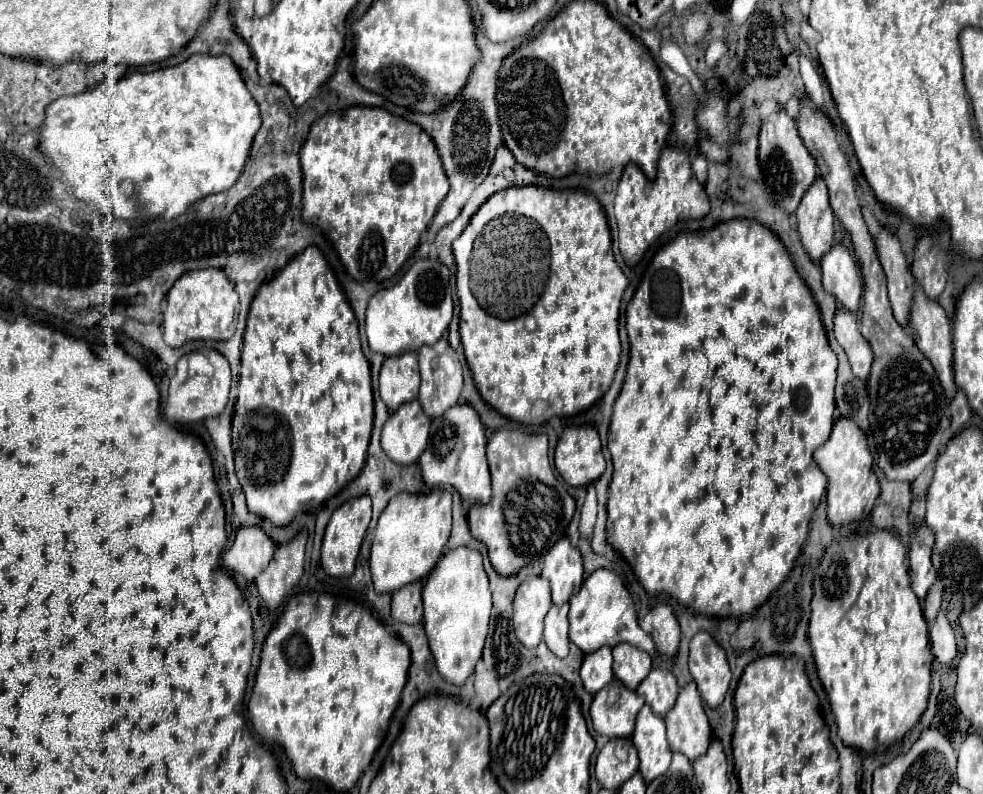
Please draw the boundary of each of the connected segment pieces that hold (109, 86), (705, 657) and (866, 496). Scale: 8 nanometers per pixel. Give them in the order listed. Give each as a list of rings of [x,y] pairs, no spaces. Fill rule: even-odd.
[[[193,55],[189,57],[185,63],[169,67],[169,69],[159,69],[153,73],[133,73],[133,75],[125,75],[121,77],[117,83],[111,81],[101,81],[95,87],[91,87],[85,93],[79,95],[65,95],[61,99],[57,99],[55,103],[51,103],[47,107],[47,119],[41,127],[41,145],[39,149],[43,151],[43,155],[47,155],[63,173],[63,181],[69,189],[69,193],[73,193],[77,199],[91,203],[97,211],[101,213],[109,213],[111,217],[117,219],[173,219],[177,215],[183,215],[189,205],[197,203],[197,199],[203,199],[211,193],[221,193],[227,191],[235,185],[235,181],[239,179],[245,161],[249,159],[249,151],[251,151],[251,143],[255,133],[261,127],[261,115],[259,115],[259,105],[257,101],[251,97],[239,67],[233,63],[233,59],[229,59],[227,55]]]
[[[699,631],[691,639],[689,673],[699,689],[703,703],[711,709],[719,707],[729,689],[731,669],[725,651],[713,641],[707,631]]]
[[[839,419],[833,425],[833,433],[825,445],[815,451],[815,461],[827,475],[827,517],[833,527],[845,527],[849,523],[867,519],[879,497],[877,475],[873,473],[873,457],[867,447],[865,433],[851,419]]]

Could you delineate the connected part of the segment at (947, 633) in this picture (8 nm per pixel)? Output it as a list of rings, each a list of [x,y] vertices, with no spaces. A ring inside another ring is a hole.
[[[945,613],[937,615],[937,619],[929,625],[929,633],[931,633],[931,649],[935,659],[947,665],[957,655],[957,643],[955,643],[953,627]]]

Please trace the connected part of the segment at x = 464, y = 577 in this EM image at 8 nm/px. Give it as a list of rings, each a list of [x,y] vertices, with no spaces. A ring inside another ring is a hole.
[[[469,547],[447,551],[427,577],[423,587],[423,605],[423,627],[435,657],[437,671],[445,681],[463,685],[483,655],[485,637],[489,631],[491,591],[481,553]]]

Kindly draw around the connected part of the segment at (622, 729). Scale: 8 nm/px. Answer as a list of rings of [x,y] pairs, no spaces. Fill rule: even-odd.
[[[619,685],[619,695],[615,703],[609,705],[607,701],[609,701],[609,687],[601,689],[601,693],[593,697],[591,711],[589,711],[593,729],[599,735],[609,737],[609,739],[631,737],[635,729],[637,713],[645,705],[645,699],[637,695],[635,691],[627,689],[625,685]]]

